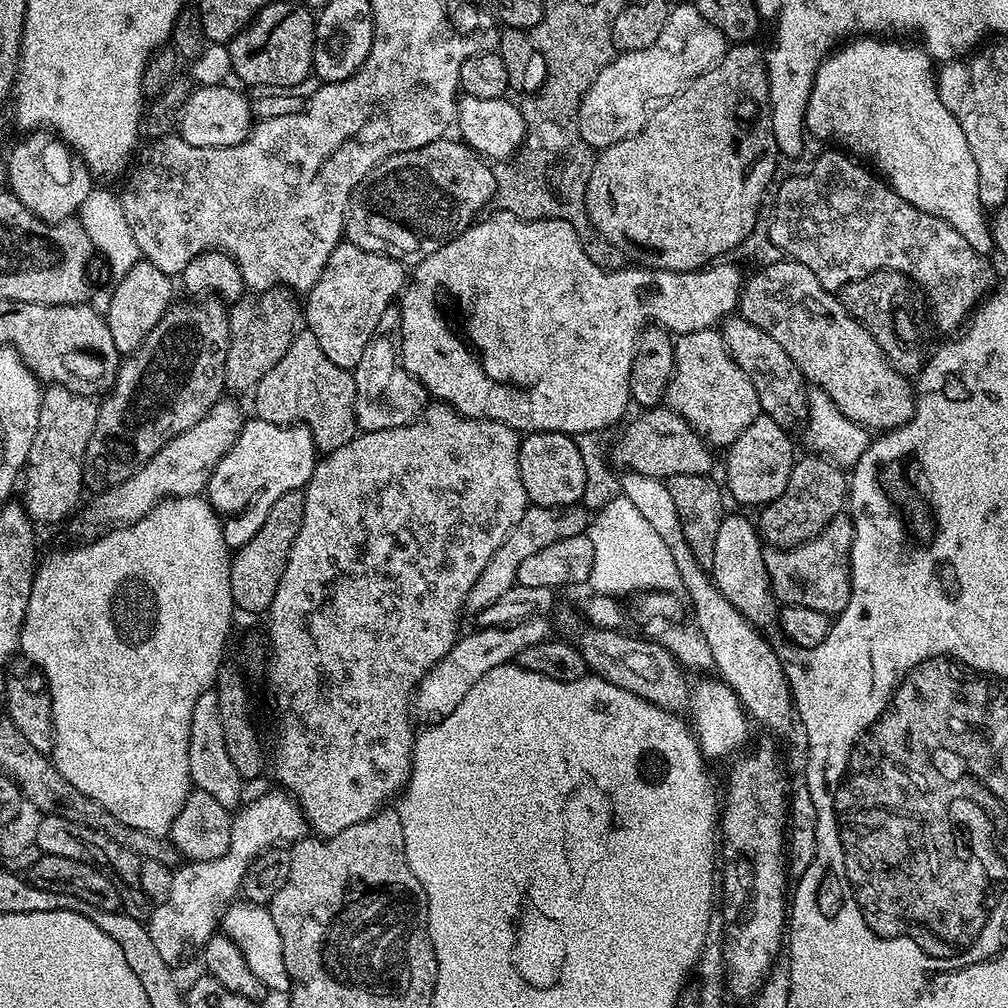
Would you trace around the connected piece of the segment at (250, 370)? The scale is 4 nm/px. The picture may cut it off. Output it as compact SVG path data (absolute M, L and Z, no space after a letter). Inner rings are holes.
M284 290L252 294L243 302L233 304L236 305L231 305L228 313L230 338L224 367L224 382L229 389L233 388L236 392L251 393L255 389L256 383L267 377L271 368L280 366L280 359L292 345L292 340L284 340L284 336L280 336L280 332L272 332L272 340L264 340L264 328L272 328L272 324L276 324L276 328L284 328L284 324L292 324L299 329L302 324L302 316L288 316L288 312L284 312L284 308L298 307L297 301ZM272 300L284 300L284 304L280 304L280 316L272 316Z

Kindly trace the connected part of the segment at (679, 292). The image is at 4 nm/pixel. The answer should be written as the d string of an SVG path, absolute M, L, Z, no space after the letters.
M493 211L493 216L485 215L468 225L460 235L446 246L434 250L422 263L411 269L410 279L398 304L400 344L398 356L405 371L411 373L423 384L427 395L443 402L449 408L471 420L497 420L516 429L517 433L567 432L579 437L579 432L600 432L611 424L616 424L624 416L624 407L630 404L630 370L627 365L632 358L636 340L646 326L667 328L673 334L697 332L703 328L719 325L725 318L737 311L740 303L742 275L728 262L716 262L695 272L665 272L662 268L616 268L607 272L600 264L595 264L580 249L580 236L576 224L571 220L519 220L514 214Z

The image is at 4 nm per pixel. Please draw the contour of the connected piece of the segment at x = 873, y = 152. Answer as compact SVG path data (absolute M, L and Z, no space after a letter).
M864 34L841 43L824 57L810 80L812 92L804 115L807 135L817 136L820 140L829 136L836 143L833 145L871 165L903 200L910 202L910 206L934 214L934 218L942 218L954 226L954 230L958 230L980 256L991 257L994 252L992 230L986 205L978 194L978 166L974 166L974 154L970 154L966 142L965 125L959 124L953 109L938 98L932 57L923 47L899 44L896 40L899 39Z

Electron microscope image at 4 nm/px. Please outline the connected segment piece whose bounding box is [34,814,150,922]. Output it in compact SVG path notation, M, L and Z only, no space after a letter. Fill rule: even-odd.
M51 814L39 817L36 824L36 836L34 842L45 856L57 856L58 858L74 858L87 864L94 864L107 870L108 876L115 882L122 893L122 904L128 916L141 922L147 921L150 916L149 900L144 896L138 882L138 870L140 869L140 857L136 856L126 846L106 838L101 832L90 830L86 826L78 826L78 822L70 822L66 818L58 818ZM147 907L147 910L144 909Z

